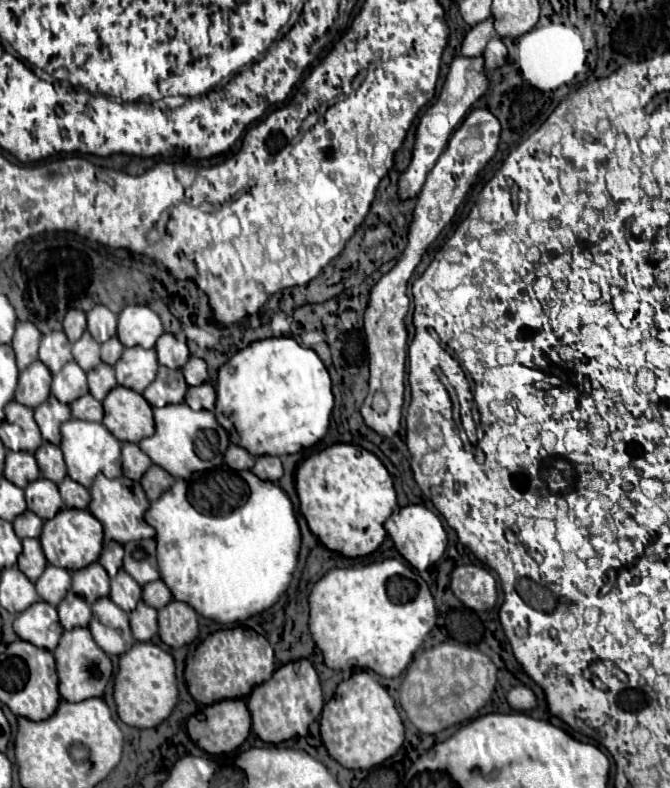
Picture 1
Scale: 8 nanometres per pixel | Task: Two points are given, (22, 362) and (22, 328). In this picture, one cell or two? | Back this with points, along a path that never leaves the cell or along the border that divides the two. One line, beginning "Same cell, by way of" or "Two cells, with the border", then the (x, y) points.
Same cell, by way of (22, 345)

